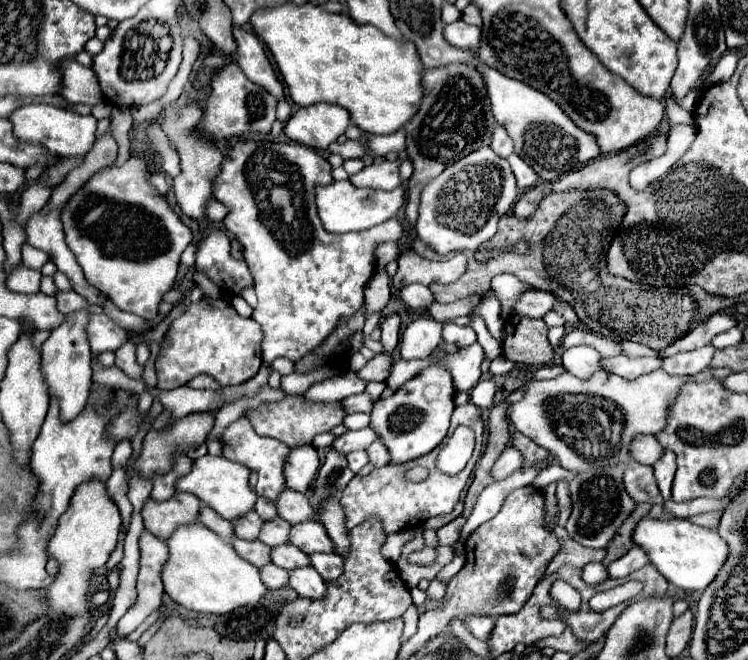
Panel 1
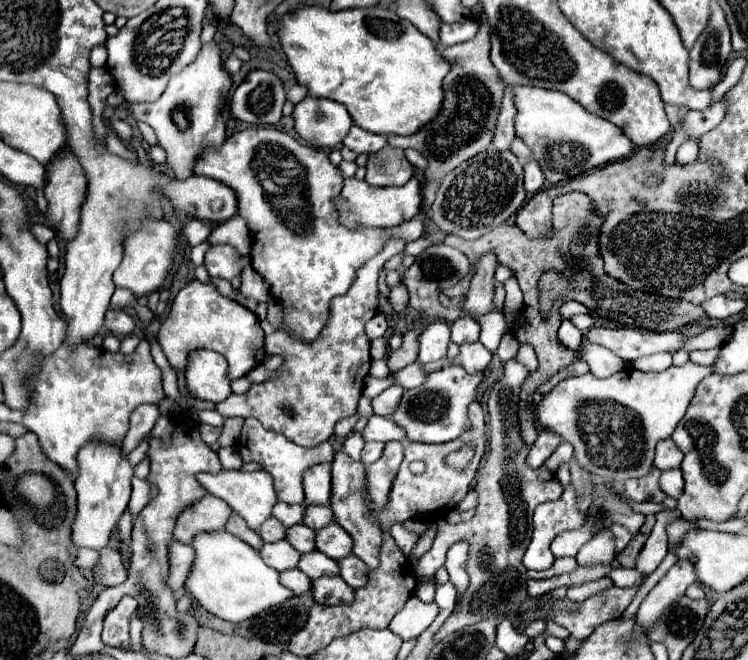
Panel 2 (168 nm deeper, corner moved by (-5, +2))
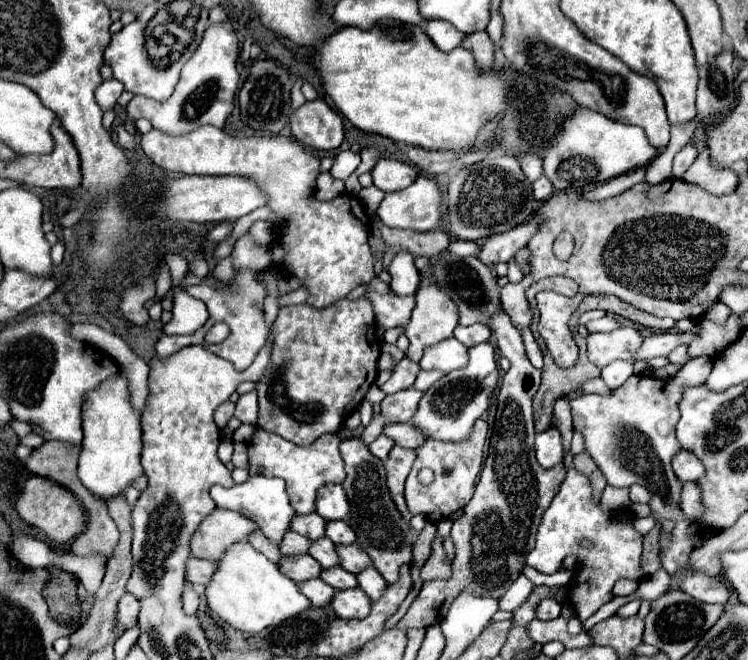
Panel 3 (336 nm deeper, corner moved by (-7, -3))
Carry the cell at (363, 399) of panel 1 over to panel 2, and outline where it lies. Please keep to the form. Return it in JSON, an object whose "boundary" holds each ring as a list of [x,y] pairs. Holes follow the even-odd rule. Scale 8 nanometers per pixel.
{"boundary":[[[391,386],[387,390],[383,390],[379,396],[375,396],[371,400],[371,406],[373,406],[373,412],[379,414],[379,416],[389,416],[393,414],[393,410],[397,408],[399,400],[401,400],[401,394],[403,394],[403,388],[399,386]]]}

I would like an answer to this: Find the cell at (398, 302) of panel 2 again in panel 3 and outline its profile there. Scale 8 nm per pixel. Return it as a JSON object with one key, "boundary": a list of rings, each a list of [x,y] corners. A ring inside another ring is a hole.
{"boundary":[[[399,251],[389,265],[389,275],[391,275],[389,287],[397,295],[413,295],[419,287],[419,271],[415,269],[413,259],[415,257],[409,251]]]}

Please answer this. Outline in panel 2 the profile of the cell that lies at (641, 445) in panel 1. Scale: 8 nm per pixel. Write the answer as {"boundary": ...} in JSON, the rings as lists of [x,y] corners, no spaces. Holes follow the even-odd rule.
{"boundary":[[[671,438],[661,440],[655,448],[655,468],[659,470],[671,470],[671,468],[679,468],[683,460],[683,452],[675,446],[675,442]]]}

